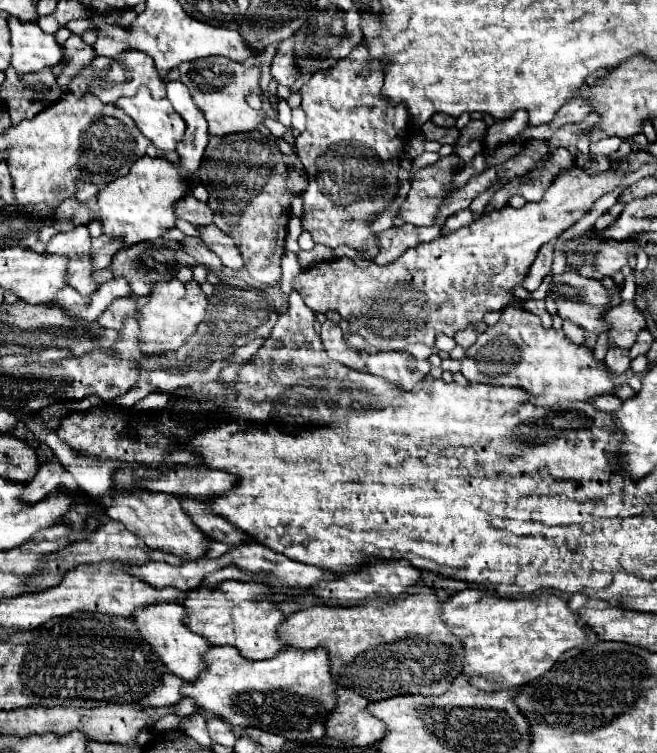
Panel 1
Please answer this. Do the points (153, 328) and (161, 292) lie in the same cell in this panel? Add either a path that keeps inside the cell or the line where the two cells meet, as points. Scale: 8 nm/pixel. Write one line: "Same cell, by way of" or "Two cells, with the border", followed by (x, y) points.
Same cell, by way of (151, 310)

